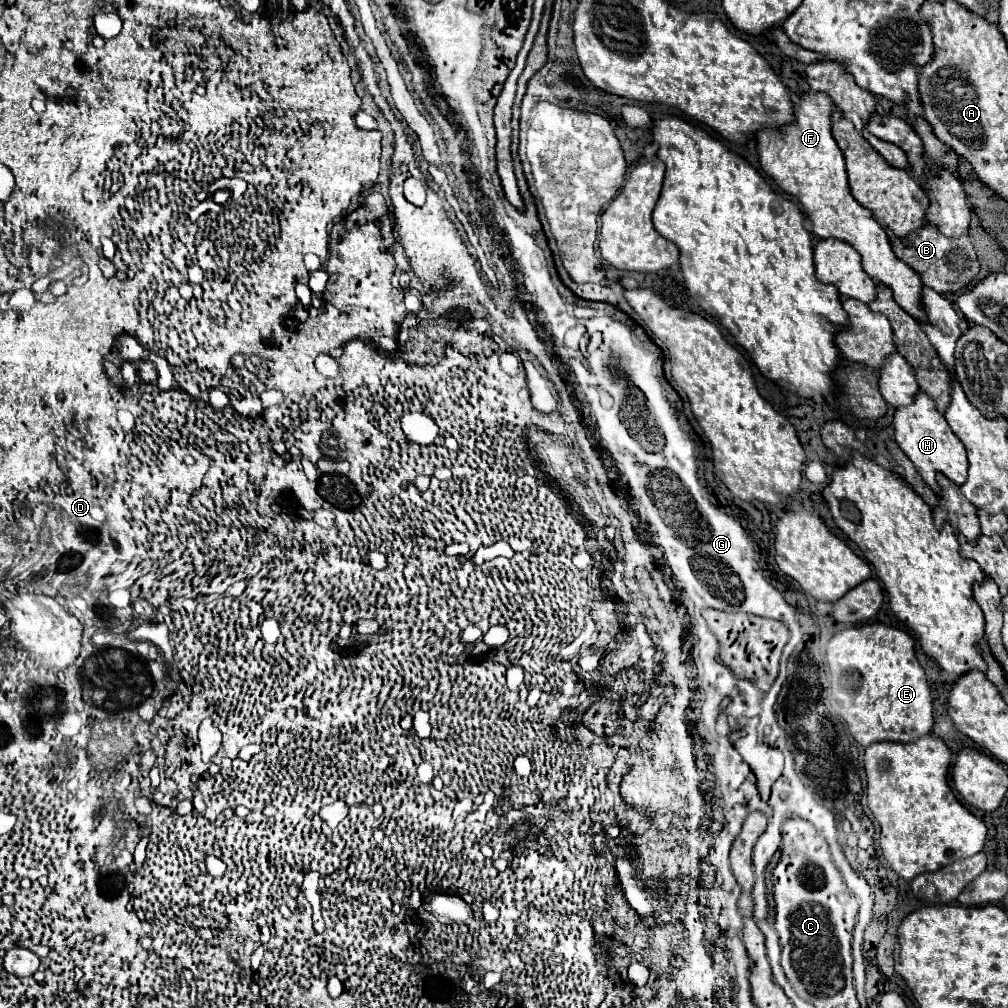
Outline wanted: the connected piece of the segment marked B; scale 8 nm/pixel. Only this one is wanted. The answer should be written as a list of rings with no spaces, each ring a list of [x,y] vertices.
[[[922,226],[920,230],[910,232],[906,238],[894,236],[894,232],[890,232],[890,228],[886,228],[886,234],[890,238],[894,254],[920,274],[924,286],[930,286],[932,290],[936,290],[940,294],[964,290],[978,276],[980,262],[976,258],[976,250],[968,236],[946,238],[932,226]]]

